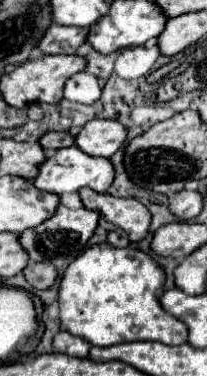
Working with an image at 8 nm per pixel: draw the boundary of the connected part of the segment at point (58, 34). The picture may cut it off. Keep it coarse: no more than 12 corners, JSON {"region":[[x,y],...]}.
{"region":[[52,24],[40,40],[44,54],[76,54],[88,28]]}

